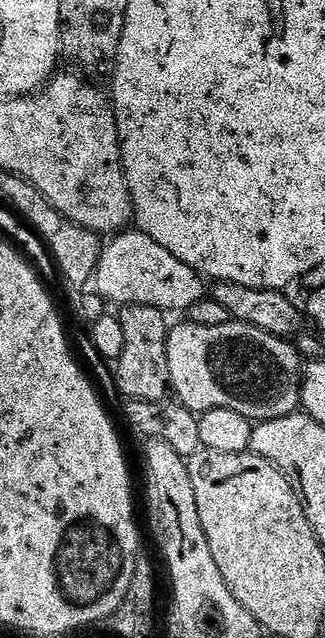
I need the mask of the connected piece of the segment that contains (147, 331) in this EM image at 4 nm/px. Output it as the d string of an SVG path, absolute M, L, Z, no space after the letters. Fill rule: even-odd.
M123 306L120 312L120 320L123 325L124 341L123 352L116 361L118 372L114 379L118 382L118 391L126 395L127 400L143 399L144 401L163 401L171 394L170 374L168 373L168 357L166 356L166 337L168 334L167 316L154 307Z

